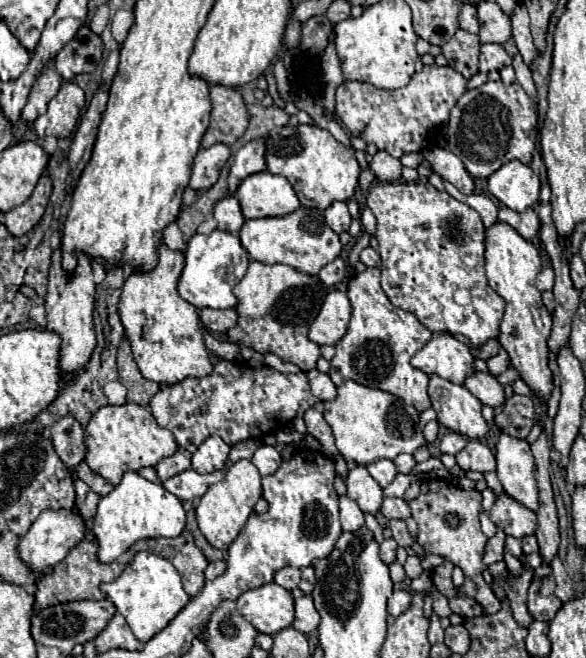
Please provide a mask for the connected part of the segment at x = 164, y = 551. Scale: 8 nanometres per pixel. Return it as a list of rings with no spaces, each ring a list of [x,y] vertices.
[[[182,532],[176,538],[146,538],[138,540],[128,552],[136,554],[138,550],[156,552],[174,564],[184,580],[184,590],[188,596],[196,596],[204,588],[204,570],[208,566],[208,558],[196,546],[192,532]]]

